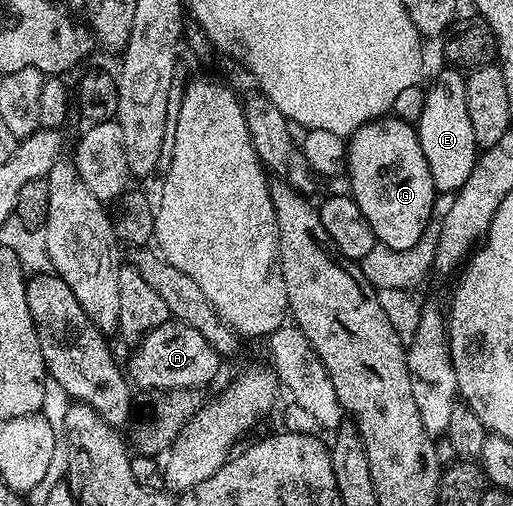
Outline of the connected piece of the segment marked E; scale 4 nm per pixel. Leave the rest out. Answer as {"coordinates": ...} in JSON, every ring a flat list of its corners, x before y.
{"coordinates":[[458,75,444,76,434,88,425,92,422,115,416,122,418,140,439,192,453,192,462,187,464,181,468,181,468,173,472,173,476,158,476,139,466,113,464,79]]}

